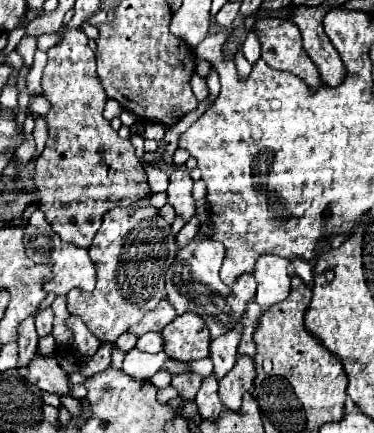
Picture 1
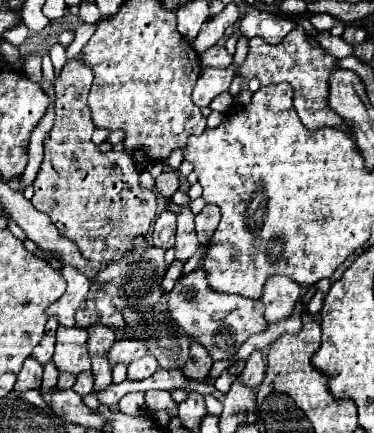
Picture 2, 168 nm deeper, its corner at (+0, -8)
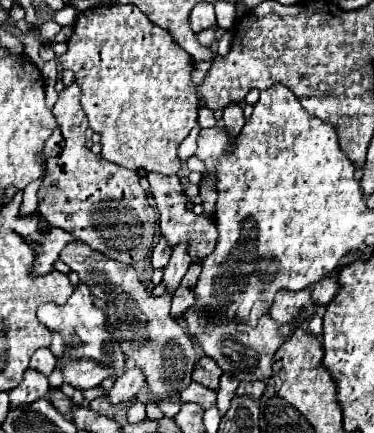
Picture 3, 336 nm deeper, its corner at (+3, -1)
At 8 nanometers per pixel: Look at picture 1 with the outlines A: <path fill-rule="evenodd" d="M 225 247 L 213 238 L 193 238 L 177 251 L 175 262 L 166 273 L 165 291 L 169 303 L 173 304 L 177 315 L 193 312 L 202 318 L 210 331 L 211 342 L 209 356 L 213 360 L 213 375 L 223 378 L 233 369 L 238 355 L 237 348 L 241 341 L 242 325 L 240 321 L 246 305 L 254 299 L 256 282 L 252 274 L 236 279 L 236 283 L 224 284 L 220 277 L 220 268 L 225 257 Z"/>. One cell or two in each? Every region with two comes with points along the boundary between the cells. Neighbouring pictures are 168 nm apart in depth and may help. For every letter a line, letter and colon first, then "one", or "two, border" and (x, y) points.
A: two, border (238, 324), (225, 332), (212, 339)

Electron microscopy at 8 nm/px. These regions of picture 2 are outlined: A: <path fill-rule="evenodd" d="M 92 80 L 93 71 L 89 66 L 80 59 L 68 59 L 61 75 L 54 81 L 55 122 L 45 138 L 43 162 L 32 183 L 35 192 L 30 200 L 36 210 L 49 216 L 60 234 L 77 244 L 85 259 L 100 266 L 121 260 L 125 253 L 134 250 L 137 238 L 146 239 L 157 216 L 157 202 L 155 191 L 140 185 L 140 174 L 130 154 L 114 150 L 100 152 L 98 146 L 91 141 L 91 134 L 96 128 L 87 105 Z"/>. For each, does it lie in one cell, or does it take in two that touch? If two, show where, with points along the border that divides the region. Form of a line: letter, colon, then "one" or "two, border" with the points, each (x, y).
A: one

